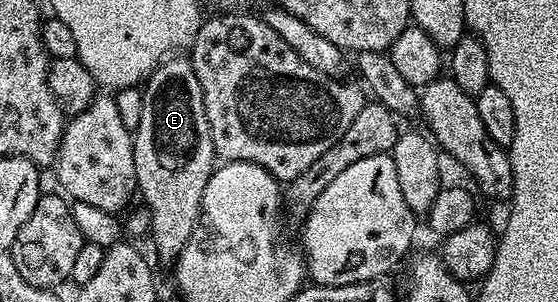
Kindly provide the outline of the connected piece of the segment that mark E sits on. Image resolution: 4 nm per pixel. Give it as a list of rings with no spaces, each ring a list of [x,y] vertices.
[[[167,57],[159,63],[142,87],[144,113],[140,113],[140,125],[132,133],[134,140],[134,164],[136,165],[136,191],[148,208],[152,222],[148,232],[154,238],[154,251],[158,259],[167,265],[177,263],[180,253],[195,238],[198,219],[203,218],[202,198],[211,175],[216,170],[216,156],[212,145],[212,129],[208,129],[208,113],[204,113],[204,93],[189,58]]]

